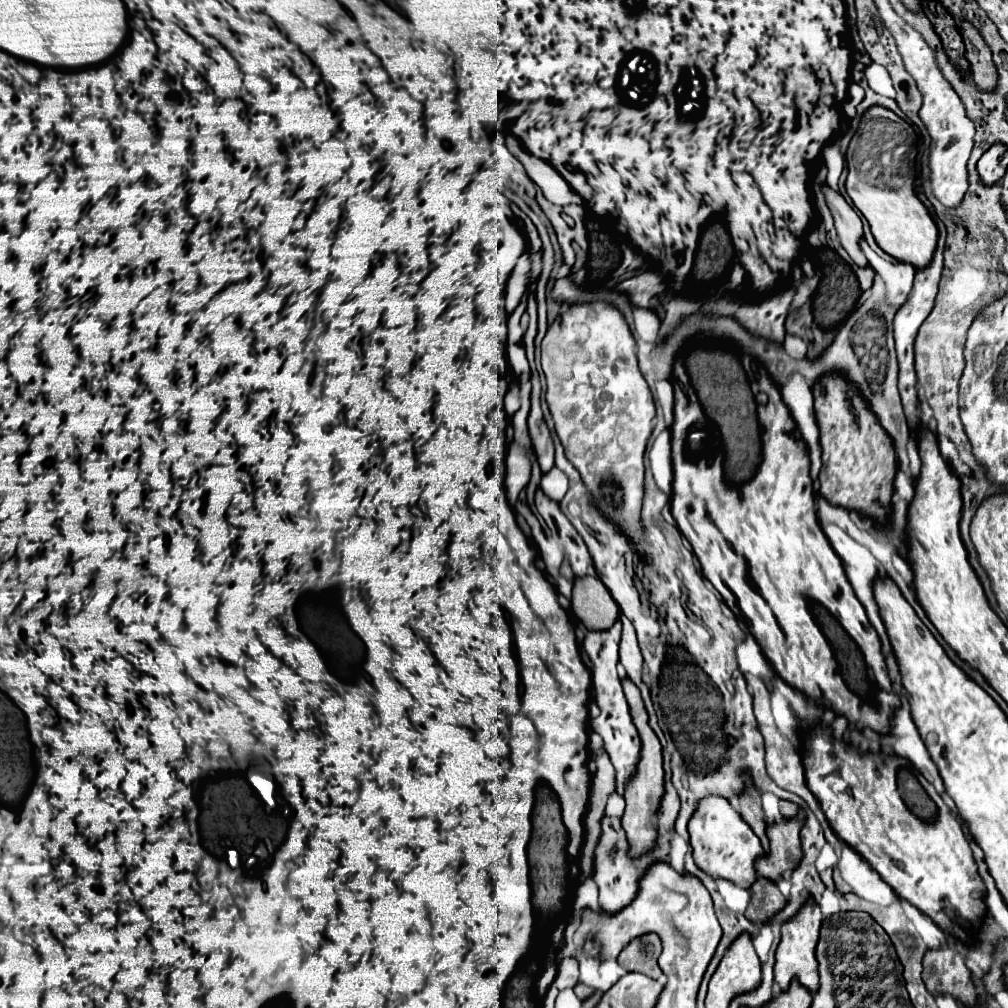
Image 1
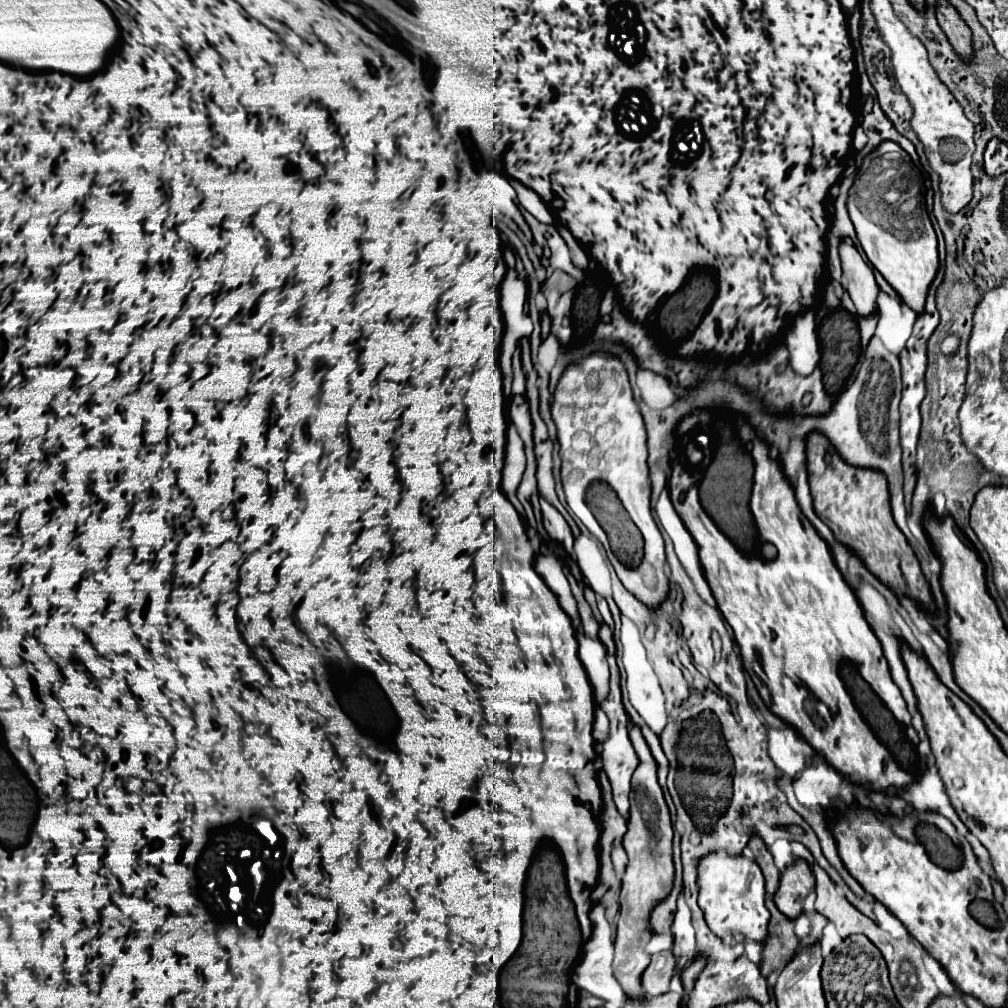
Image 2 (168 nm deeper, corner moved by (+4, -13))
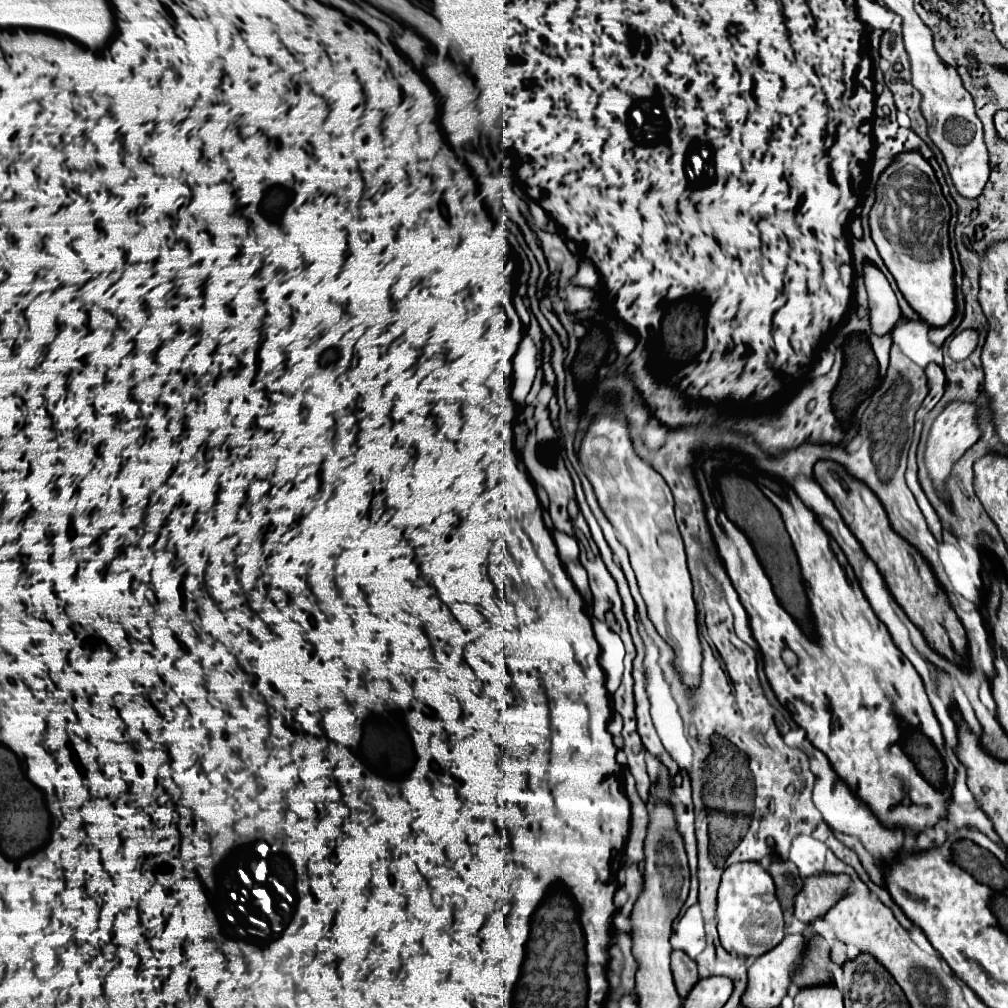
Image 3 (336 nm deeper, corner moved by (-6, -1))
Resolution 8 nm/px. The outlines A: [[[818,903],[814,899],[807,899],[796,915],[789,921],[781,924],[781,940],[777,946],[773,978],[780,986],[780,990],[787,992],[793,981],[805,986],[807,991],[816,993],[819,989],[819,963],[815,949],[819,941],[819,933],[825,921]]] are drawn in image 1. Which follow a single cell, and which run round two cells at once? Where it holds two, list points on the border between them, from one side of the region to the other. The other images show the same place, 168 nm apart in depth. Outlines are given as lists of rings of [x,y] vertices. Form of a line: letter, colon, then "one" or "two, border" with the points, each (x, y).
A: one

